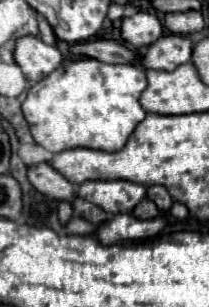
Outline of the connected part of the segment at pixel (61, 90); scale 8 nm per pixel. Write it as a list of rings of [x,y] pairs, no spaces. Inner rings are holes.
[[[81,58],[81,60],[67,60],[57,70],[53,70],[45,80],[37,82],[29,88],[27,100],[23,102],[23,114],[29,124],[33,140],[43,146],[45,150],[59,154],[71,148],[91,148],[103,152],[119,152],[137,124],[145,120],[147,112],[143,110],[139,98],[147,88],[145,68],[139,64],[105,64],[95,58]]]

